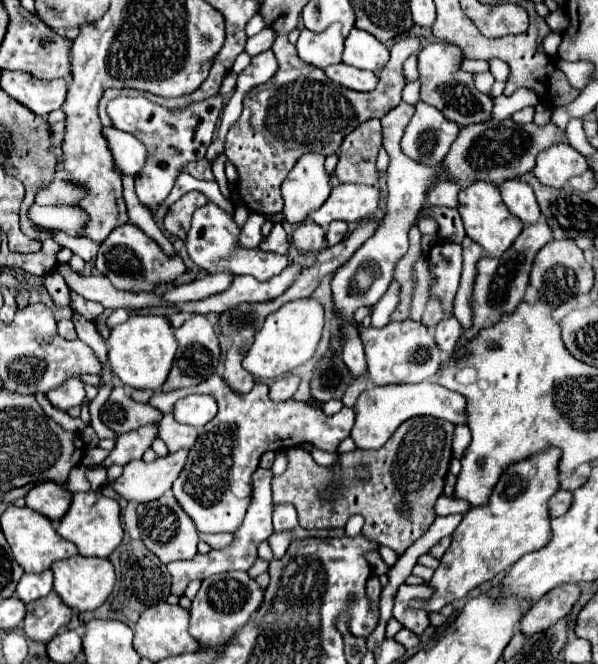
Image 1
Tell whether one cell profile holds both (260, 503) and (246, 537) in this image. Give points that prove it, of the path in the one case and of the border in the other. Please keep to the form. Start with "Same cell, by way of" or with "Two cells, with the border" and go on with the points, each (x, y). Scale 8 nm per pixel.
Same cell, by way of (252, 520)

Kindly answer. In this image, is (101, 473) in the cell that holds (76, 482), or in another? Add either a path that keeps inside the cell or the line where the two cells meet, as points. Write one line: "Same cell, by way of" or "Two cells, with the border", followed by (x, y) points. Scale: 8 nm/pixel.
Two cells, with the border (87, 468), (85, 475), (89, 483), (91, 484), (91, 490)

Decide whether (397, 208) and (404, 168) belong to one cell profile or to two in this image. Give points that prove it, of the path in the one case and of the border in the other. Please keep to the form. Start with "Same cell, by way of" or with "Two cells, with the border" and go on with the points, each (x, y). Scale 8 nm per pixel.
Same cell, by way of (401, 188)

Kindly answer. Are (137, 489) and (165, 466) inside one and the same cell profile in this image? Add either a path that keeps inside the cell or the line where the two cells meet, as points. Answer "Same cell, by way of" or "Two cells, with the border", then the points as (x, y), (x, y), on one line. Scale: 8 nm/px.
Same cell, by way of (151, 477)

